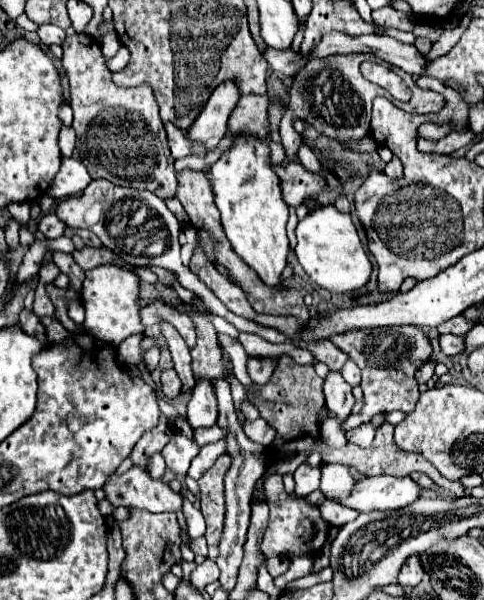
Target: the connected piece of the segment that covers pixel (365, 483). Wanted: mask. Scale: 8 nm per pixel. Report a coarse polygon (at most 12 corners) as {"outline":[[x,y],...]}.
{"outline":[[409,478],[357,480],[337,502],[359,512],[399,510],[419,498]]}

